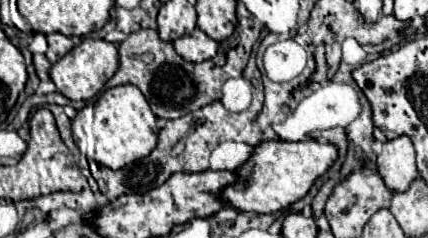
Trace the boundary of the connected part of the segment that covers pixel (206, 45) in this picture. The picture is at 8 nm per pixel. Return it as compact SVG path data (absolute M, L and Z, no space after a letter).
M195 28L191 34L175 40L173 46L175 46L175 52L181 58L185 58L189 62L195 62L195 64L211 60L217 54L217 48L219 48L219 44L215 40L211 40L199 28Z

